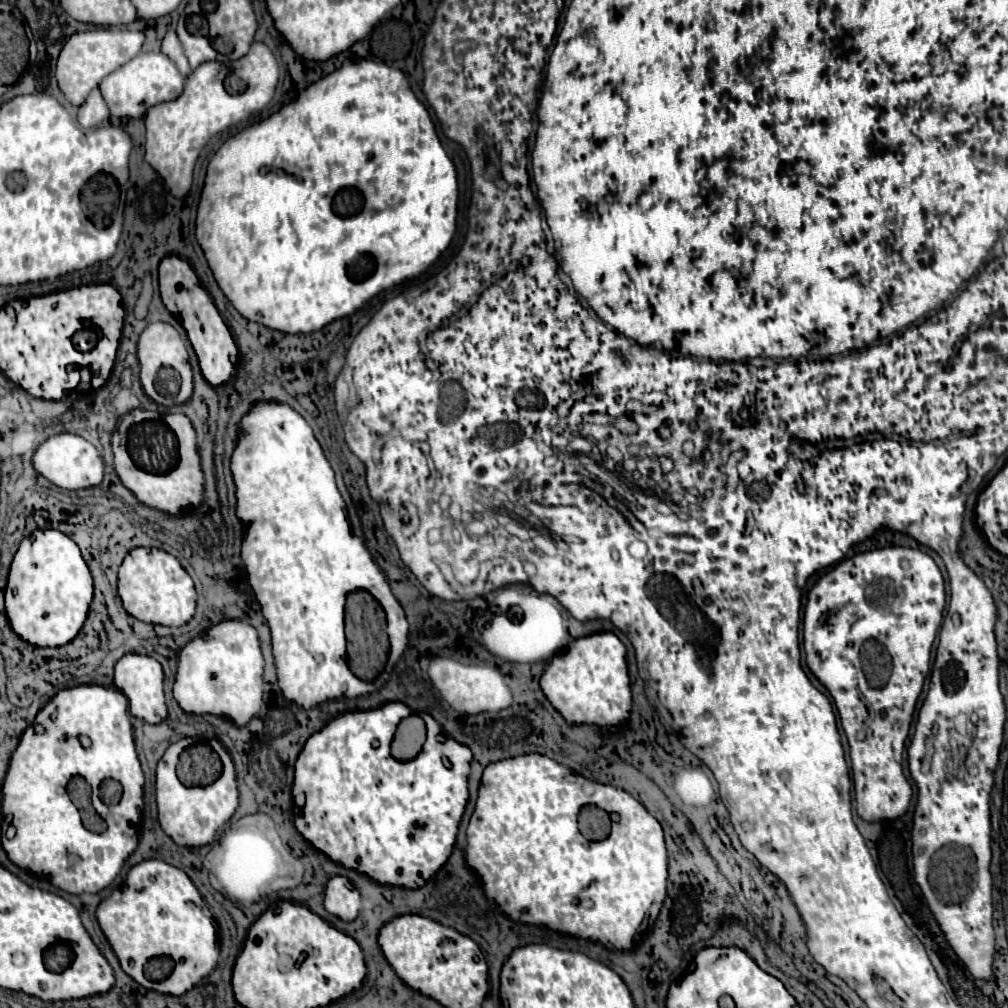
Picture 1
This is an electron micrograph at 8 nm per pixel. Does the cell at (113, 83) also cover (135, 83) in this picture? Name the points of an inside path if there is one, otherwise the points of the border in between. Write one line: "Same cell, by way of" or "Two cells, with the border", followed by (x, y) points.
Same cell, by way of (124, 81)

